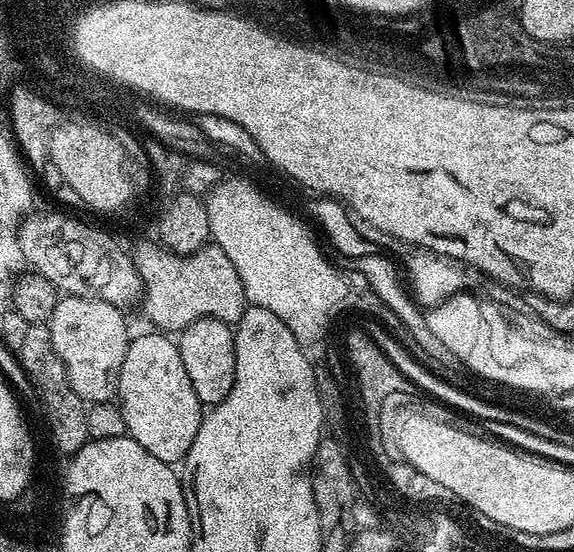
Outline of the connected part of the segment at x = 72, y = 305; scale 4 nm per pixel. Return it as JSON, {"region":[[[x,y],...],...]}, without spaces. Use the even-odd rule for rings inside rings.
{"region":[[[64,294],[57,299],[54,314],[48,320],[50,338],[58,358],[62,358],[62,366],[66,366],[70,386],[88,404],[102,404],[117,395],[122,358],[126,358],[130,339],[123,315],[110,302]]]}

